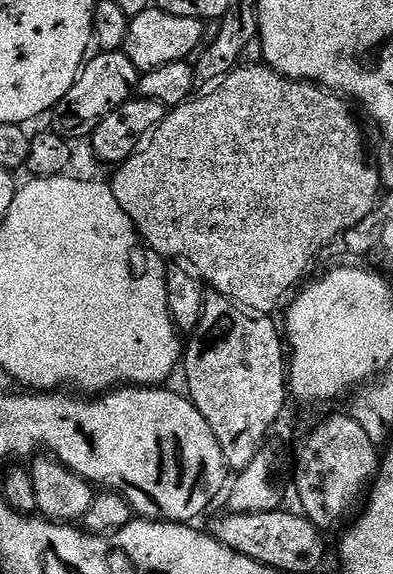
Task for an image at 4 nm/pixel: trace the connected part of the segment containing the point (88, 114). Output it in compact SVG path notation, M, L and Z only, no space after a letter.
M123 50L99 51L92 54L80 69L77 81L73 81L73 89L69 89L65 97L61 97L50 116L50 126L55 134L63 136L68 141L86 140L95 132L97 125L101 125L101 121L105 121L105 117L113 113L113 109L121 109L121 105L136 98L140 74L137 65L129 61Z

